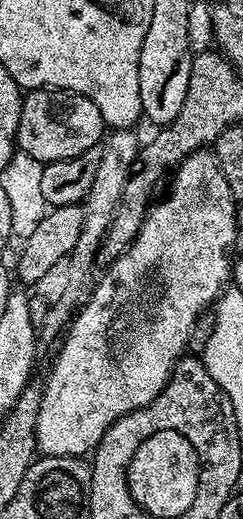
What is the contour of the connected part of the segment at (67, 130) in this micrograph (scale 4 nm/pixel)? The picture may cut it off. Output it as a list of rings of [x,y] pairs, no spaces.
[[[38,88],[24,96],[24,105],[18,118],[16,146],[39,164],[74,158],[97,147],[105,135],[106,125],[102,114],[90,98],[54,88]]]

